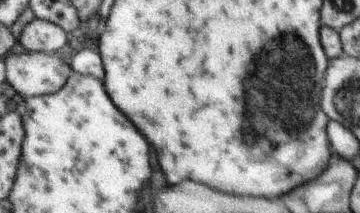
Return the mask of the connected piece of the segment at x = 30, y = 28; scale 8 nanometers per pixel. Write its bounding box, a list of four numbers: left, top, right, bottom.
[16,18,67,53]

